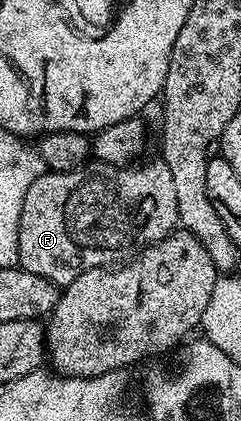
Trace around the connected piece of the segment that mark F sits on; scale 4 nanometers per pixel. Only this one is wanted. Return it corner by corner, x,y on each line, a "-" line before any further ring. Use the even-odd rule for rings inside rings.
160,157
144,162
115,167
92,161
72,171
45,170
26,189
26,201
22,201
20,268
66,285
95,267
119,264
177,230
180,219
170,169

